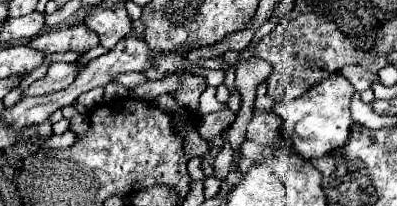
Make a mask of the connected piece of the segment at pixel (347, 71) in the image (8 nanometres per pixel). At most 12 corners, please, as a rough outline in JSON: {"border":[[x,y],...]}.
{"border":[[342,67],[334,75],[348,79],[358,93],[370,89],[378,75],[356,67]]}

